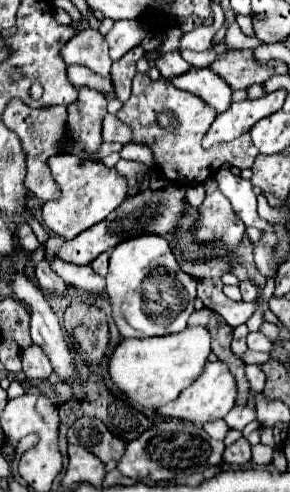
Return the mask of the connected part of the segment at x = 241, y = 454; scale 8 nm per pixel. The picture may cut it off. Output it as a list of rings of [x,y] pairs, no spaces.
[[[246,438],[236,440],[232,446],[228,446],[224,450],[224,456],[222,456],[222,460],[226,464],[232,464],[232,466],[244,466],[250,462],[250,458],[252,458],[250,456],[250,444]]]

